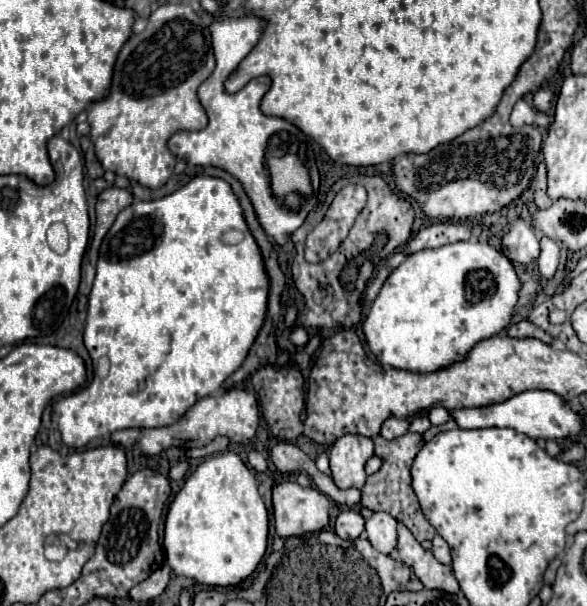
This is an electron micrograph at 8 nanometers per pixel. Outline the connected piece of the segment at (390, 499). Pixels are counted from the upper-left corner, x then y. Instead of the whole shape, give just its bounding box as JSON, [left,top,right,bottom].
[360,433,436,543]

